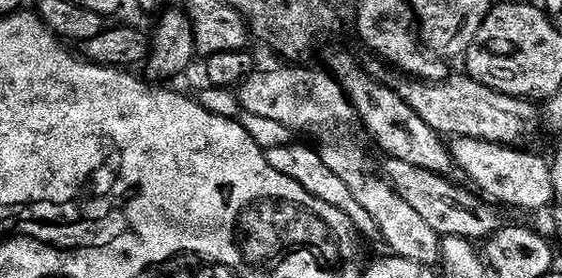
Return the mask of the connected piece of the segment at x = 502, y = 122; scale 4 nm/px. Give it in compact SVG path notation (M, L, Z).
M401 73L391 74L388 85L405 101L428 125L443 137L472 137L480 141L501 143L503 145L521 144L525 135L530 135L540 127L540 111L529 99L517 99L499 91L480 85L480 81L470 78L465 73L451 74L450 78L439 83L425 83L423 79L412 79Z

